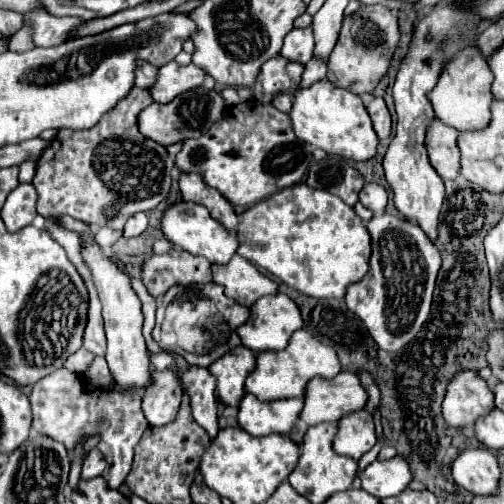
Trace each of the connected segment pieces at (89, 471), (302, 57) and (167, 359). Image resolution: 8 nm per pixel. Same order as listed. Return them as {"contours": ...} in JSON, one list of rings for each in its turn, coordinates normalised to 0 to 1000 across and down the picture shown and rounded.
{"contours":[[[[183,889],[167,913],[167,925],[163,925],[163,948],[175,952],[175,948],[187,948],[187,944],[198,944],[202,933],[210,929],[210,913],[202,905],[202,897],[194,889]]],[[[611,52],[575,60],[556,107],[567,111],[571,119],[607,127],[619,115],[619,103],[623,103],[623,71],[619,71],[619,52]]],[[[302,702],[298,718],[310,734],[329,734],[337,726],[349,726],[349,714],[345,714],[341,702]]]]}

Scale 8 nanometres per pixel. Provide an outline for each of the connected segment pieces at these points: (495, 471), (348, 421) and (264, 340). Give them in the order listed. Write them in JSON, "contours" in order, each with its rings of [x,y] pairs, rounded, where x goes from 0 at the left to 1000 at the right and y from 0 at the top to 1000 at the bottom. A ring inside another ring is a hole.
{"contours":[[[[968,889],[913,897],[897,921],[897,944],[909,964],[937,980],[980,980],[992,952],[992,925]]],[[[730,813],[698,817],[671,837],[671,865],[663,869],[663,893],[694,905],[706,917],[746,881],[746,849]]],[[[544,583],[544,587],[524,587],[516,591],[500,611],[496,611],[496,635],[472,651],[472,663],[480,671],[480,683],[504,698],[552,698],[571,687],[575,667],[599,651],[599,627],[595,611],[575,595],[567,583]]]]}

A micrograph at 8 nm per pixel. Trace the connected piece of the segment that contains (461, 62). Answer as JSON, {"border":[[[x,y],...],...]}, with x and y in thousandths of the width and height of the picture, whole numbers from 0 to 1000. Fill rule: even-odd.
{"border":[[[925,95],[909,111],[901,111],[897,127],[885,131],[869,167],[853,183],[853,202],[861,210],[865,234],[881,246],[925,262],[925,258],[956,258],[972,246],[972,206],[976,206],[976,167],[980,151],[964,127],[964,115],[948,103],[948,95]]]}

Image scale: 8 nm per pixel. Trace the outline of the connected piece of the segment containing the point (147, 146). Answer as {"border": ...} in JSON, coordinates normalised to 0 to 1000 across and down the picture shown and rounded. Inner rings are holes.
{"border":[[[262,175],[202,238],[175,258],[119,258],[111,278],[91,294],[75,317],[67,369],[75,381],[75,425],[79,429],[143,429],[175,448],[218,448],[242,456],[250,437],[270,421],[294,421],[317,405],[337,381],[337,353],[345,321],[333,313],[325,290],[294,278],[274,258],[274,226],[302,206],[302,194],[282,175]]]}

